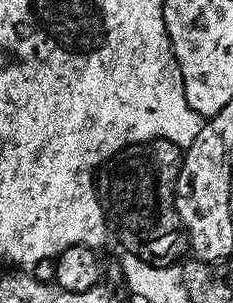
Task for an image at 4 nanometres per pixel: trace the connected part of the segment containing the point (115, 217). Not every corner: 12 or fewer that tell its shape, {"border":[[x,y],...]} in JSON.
{"border":[[146,141],[99,173],[124,252],[176,265],[190,252],[173,198],[182,150]]}

